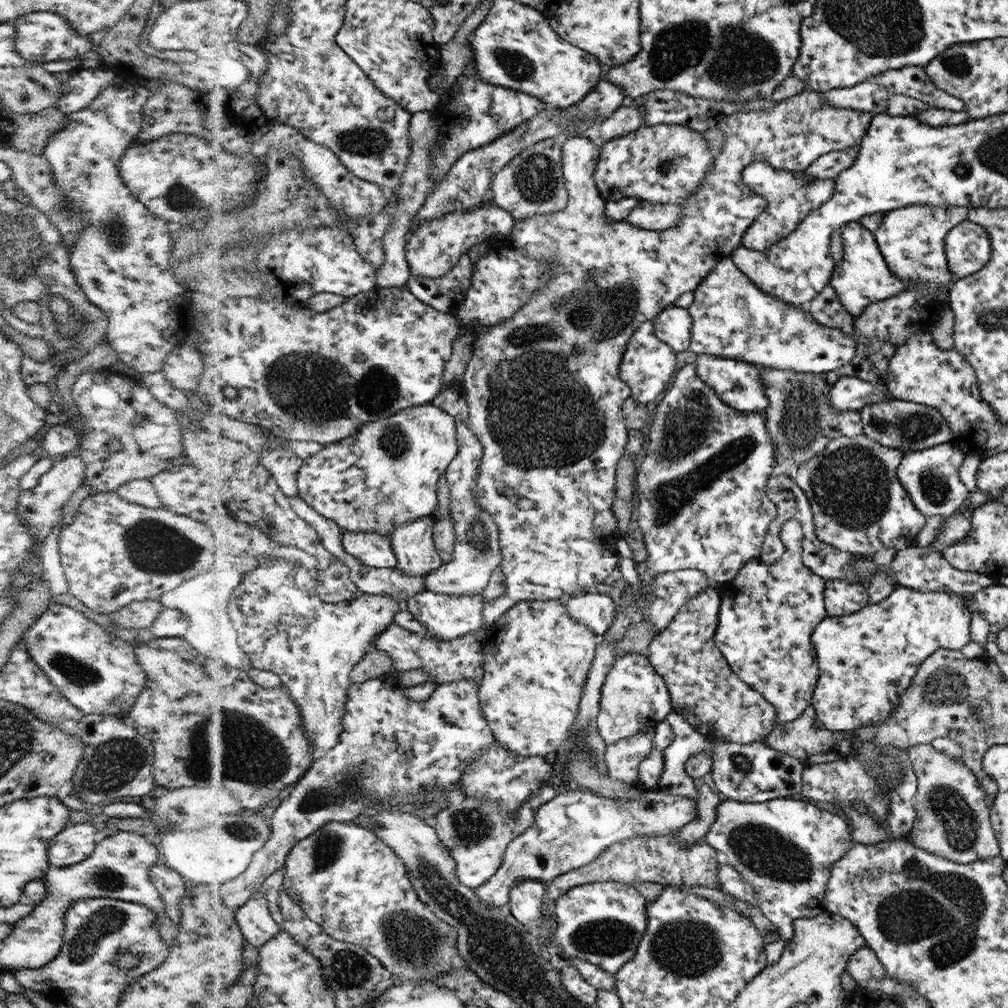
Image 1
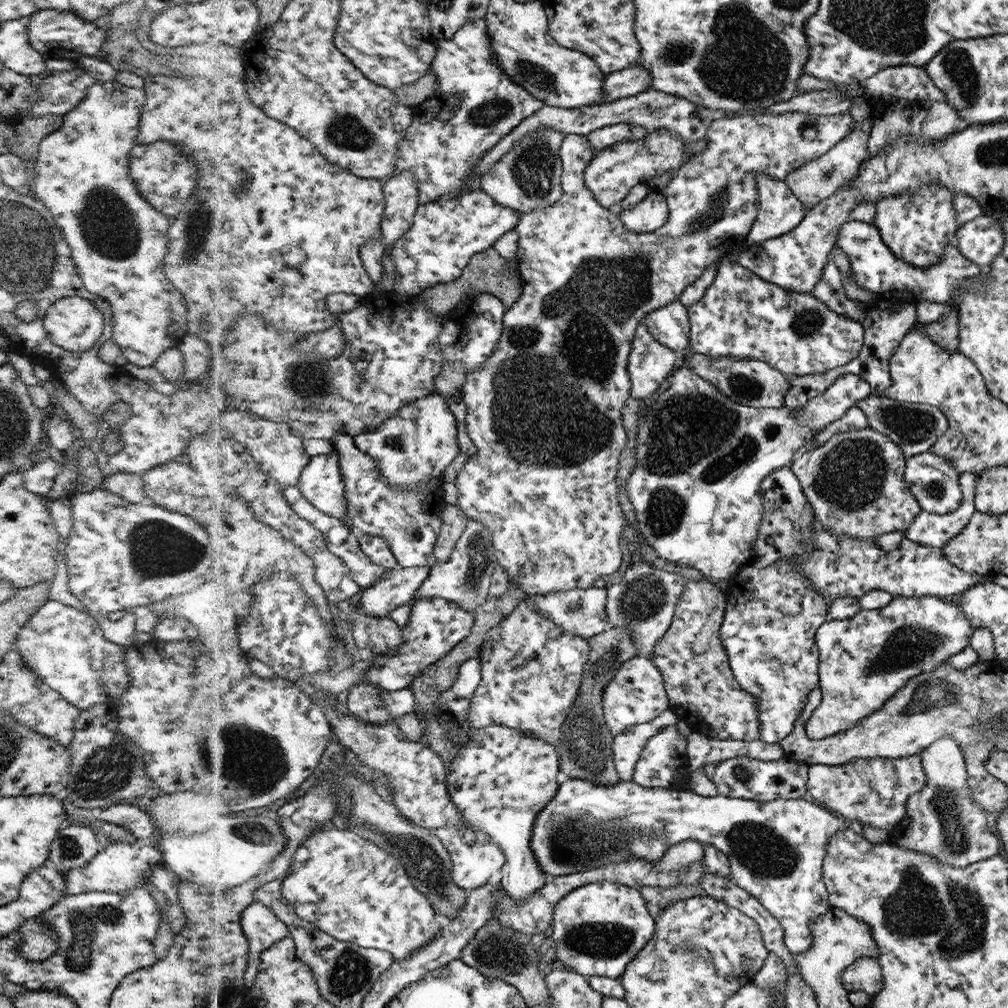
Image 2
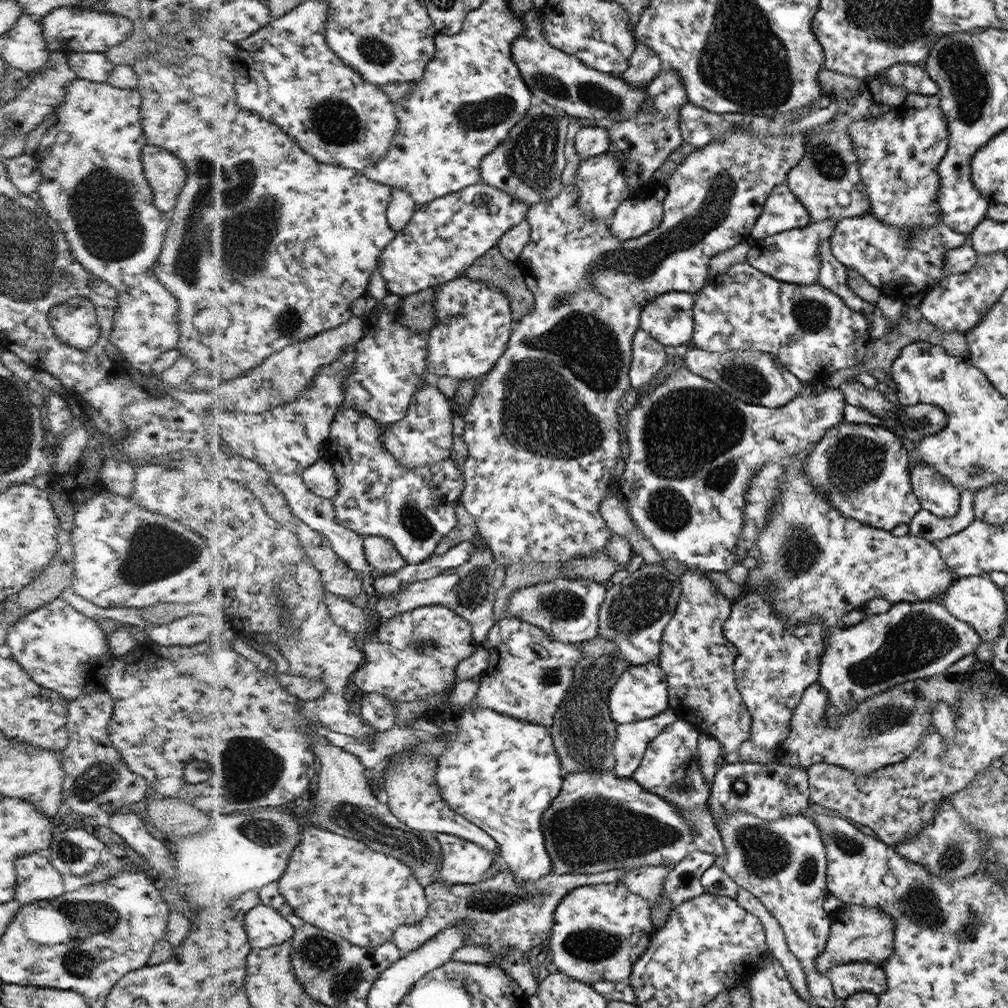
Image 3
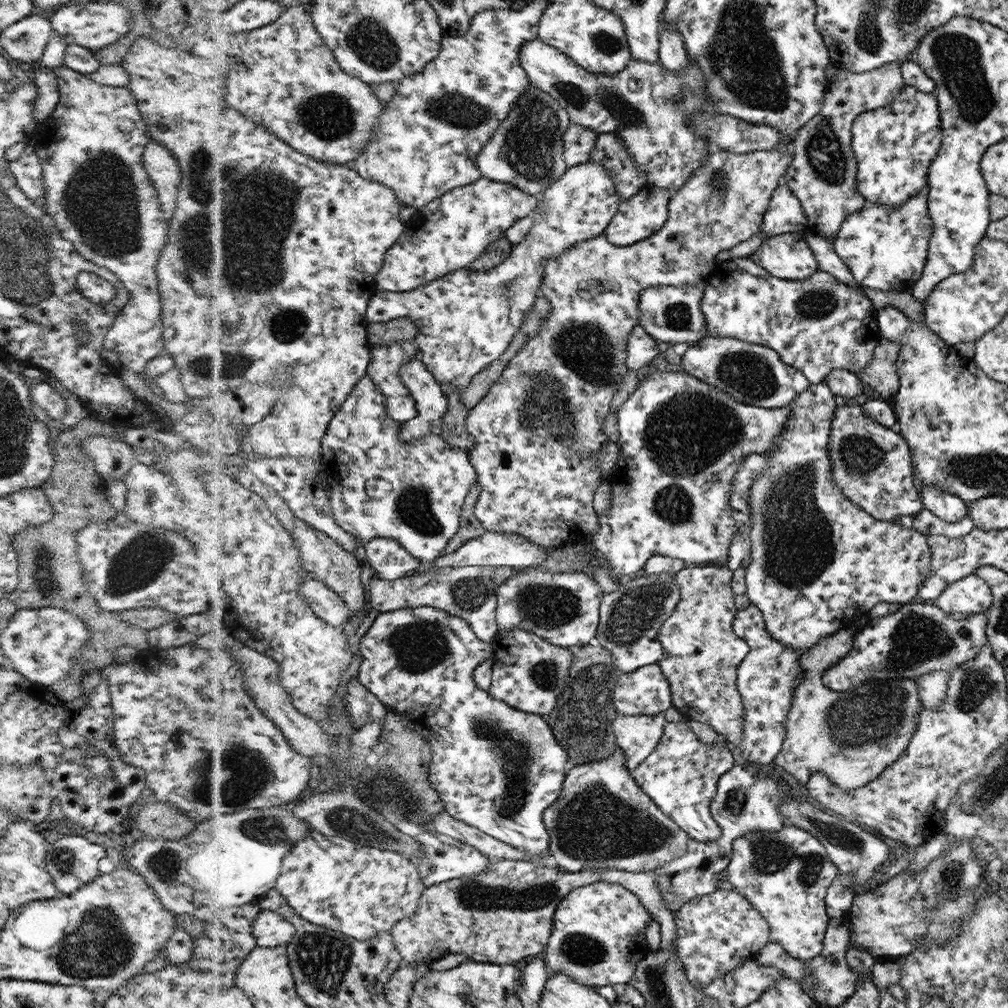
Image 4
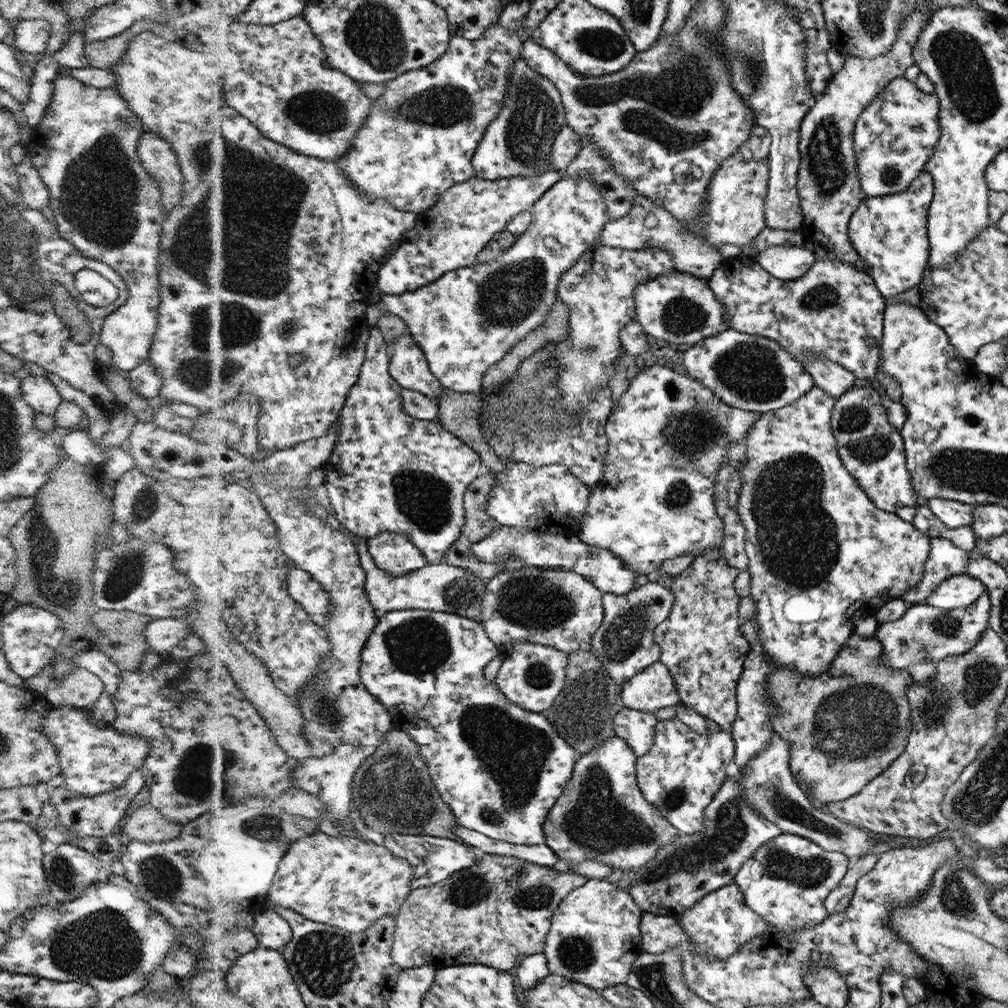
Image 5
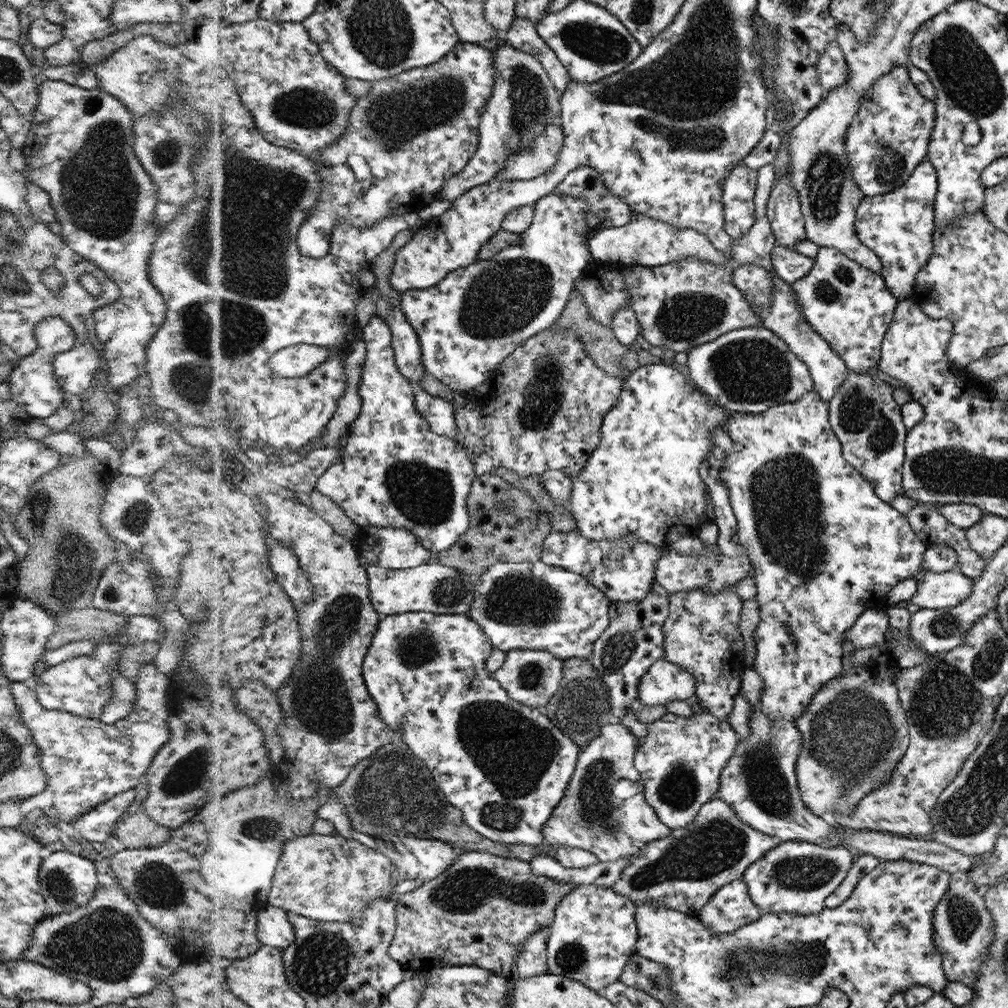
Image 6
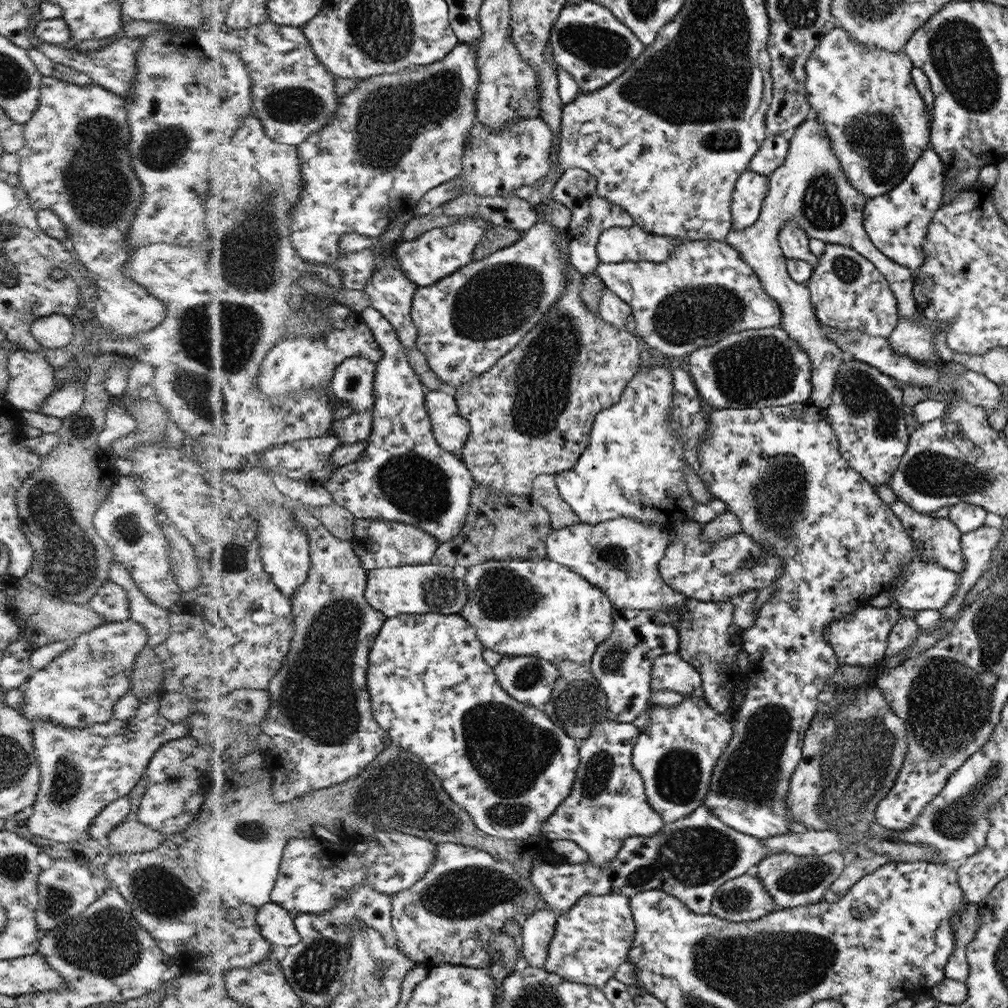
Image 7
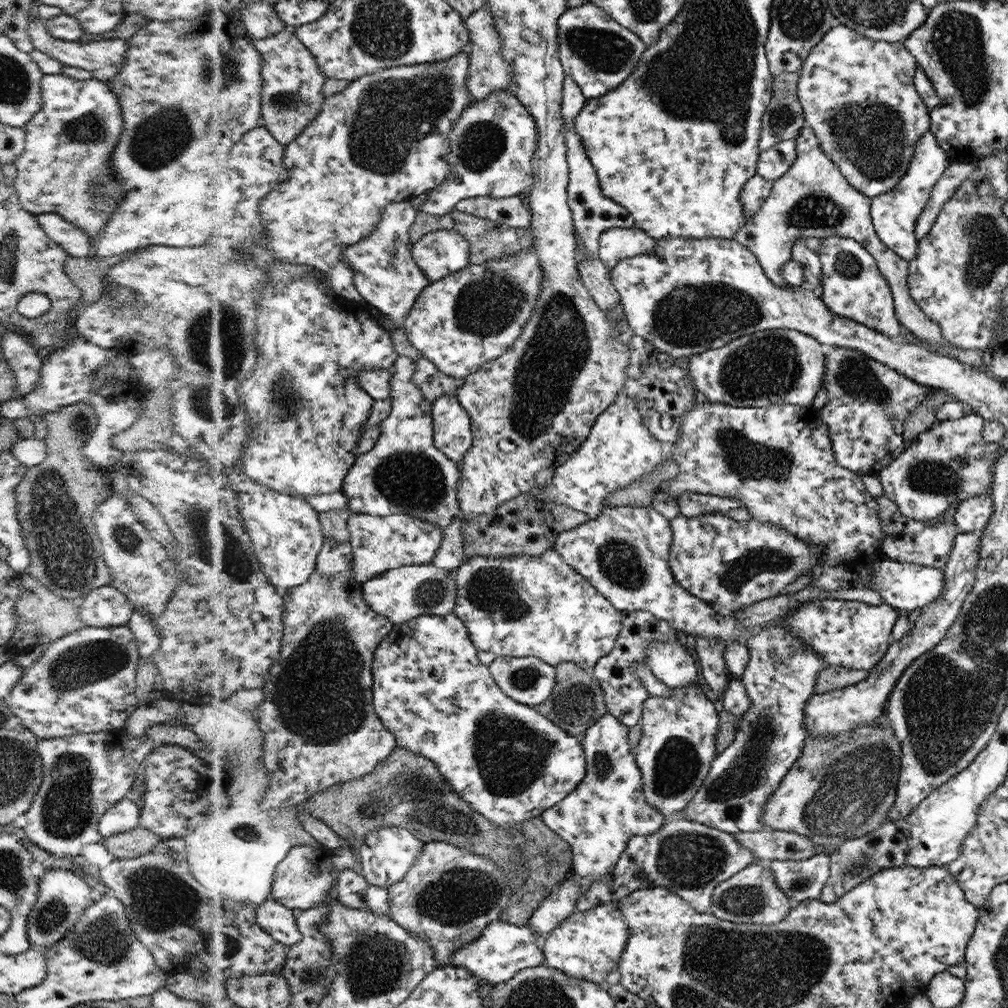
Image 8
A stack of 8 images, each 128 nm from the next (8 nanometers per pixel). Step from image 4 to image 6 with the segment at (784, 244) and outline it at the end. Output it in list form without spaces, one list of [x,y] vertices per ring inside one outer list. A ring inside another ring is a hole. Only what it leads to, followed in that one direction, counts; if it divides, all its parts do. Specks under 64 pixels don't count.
[[[776,244],[771,250],[771,265],[777,277],[791,283],[808,274],[813,266],[813,259]]]

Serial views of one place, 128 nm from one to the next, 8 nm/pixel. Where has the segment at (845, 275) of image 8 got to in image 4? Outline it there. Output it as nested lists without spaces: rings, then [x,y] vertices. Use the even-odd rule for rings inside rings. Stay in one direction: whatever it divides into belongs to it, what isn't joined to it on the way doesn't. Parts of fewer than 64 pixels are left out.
[[[748,257],[715,260],[714,268],[702,280],[701,309],[706,315],[707,335],[731,337],[771,347],[783,363],[801,371],[810,384],[822,383],[831,369],[853,373],[863,371],[874,358],[874,350],[881,340],[877,310],[857,284],[845,285],[827,271],[819,269],[803,280],[775,278]]]

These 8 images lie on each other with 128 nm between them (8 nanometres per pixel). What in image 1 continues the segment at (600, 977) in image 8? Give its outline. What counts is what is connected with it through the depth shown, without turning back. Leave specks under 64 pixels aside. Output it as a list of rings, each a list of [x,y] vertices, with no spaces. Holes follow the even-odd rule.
[[[591,882],[589,885],[574,886],[567,891],[555,900],[553,912],[557,927],[554,929],[553,943],[561,947],[567,960],[579,958],[614,976],[637,952],[638,942],[646,932],[649,920],[646,914],[646,900],[637,893],[637,889],[621,882]]]

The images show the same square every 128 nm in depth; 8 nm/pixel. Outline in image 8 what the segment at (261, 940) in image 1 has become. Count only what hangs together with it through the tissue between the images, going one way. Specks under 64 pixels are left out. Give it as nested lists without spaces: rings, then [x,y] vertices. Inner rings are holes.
[[[267,900],[259,905],[256,916],[261,928],[283,945],[292,947],[303,939],[293,909],[285,907],[277,900]]]

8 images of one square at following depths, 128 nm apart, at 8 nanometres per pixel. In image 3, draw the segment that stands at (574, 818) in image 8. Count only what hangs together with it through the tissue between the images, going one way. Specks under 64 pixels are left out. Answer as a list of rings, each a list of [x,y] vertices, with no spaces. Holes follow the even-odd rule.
[[[581,771],[562,777],[562,790],[542,813],[542,834],[554,874],[596,874],[612,869],[675,865],[689,852],[691,824],[673,803],[643,790],[633,777]]]

